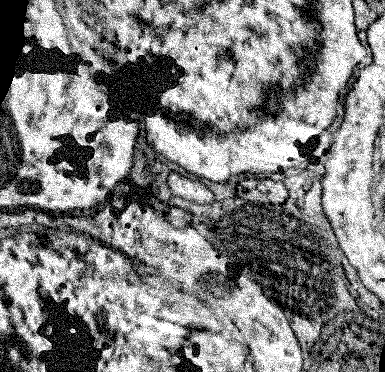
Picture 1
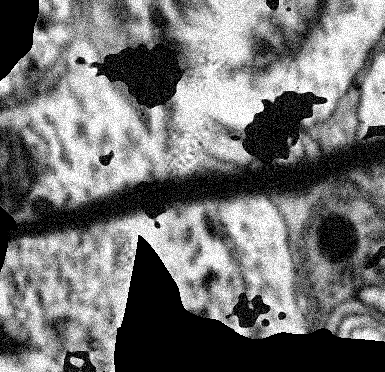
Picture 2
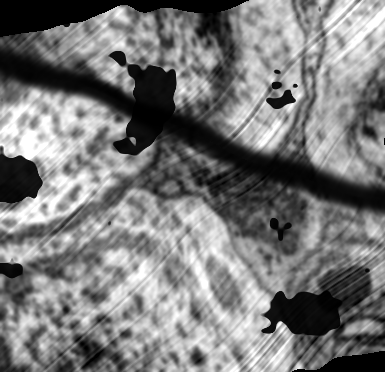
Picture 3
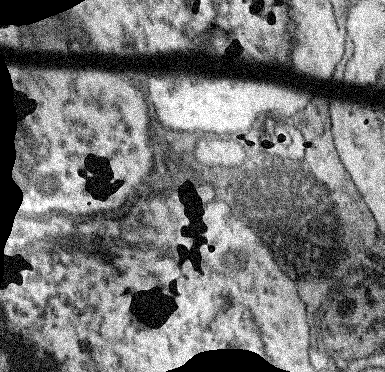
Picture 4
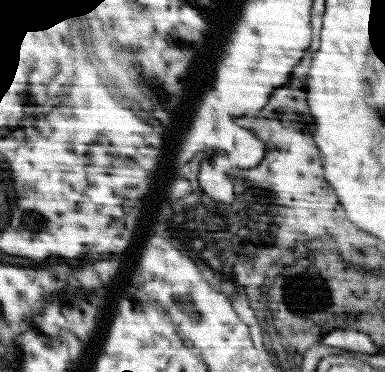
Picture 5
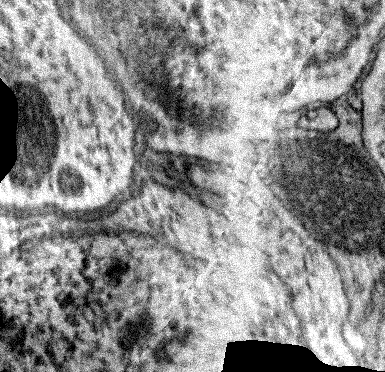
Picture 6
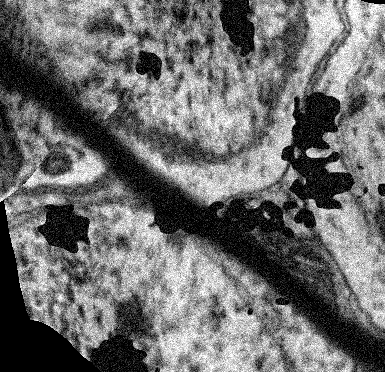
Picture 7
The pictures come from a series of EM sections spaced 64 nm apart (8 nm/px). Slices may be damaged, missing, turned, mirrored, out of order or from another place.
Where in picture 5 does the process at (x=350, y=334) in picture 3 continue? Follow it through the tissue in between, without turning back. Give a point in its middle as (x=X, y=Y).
(x=348, y=340)

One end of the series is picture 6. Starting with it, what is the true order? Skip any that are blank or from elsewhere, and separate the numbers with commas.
6, 7, 1, 4, 2, 5, 3

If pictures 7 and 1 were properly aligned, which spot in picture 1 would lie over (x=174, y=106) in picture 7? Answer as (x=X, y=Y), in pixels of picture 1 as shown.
(x=184, y=90)

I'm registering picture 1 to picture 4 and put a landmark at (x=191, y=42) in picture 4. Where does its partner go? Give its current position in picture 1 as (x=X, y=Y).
(x=204, y=14)

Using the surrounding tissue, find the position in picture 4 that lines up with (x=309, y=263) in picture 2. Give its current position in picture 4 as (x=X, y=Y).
(x=318, y=328)

